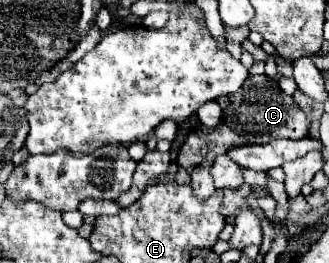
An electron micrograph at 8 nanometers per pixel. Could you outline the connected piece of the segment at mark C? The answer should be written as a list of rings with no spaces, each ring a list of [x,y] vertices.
[[[250,76],[238,92],[230,94],[228,108],[224,110],[222,122],[216,128],[198,126],[194,128],[188,138],[184,140],[180,152],[178,152],[178,166],[182,168],[194,168],[202,162],[212,162],[218,154],[226,154],[230,146],[248,146],[248,144],[268,144],[278,138],[292,138],[300,140],[310,134],[310,118],[304,110],[294,106],[292,96],[284,94],[276,82],[272,82],[268,76]]]

